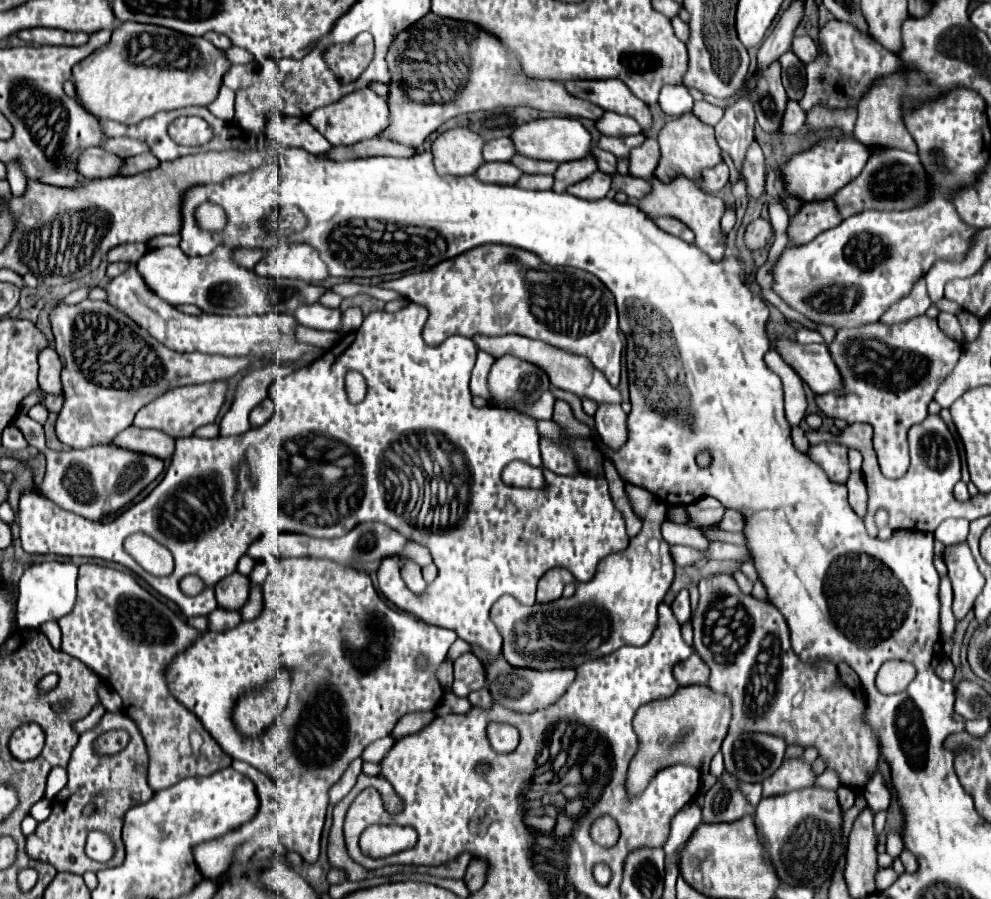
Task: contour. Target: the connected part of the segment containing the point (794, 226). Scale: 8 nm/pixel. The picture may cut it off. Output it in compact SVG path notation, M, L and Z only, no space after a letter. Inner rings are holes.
M832 200L806 202L804 208L798 208L796 214L790 216L786 236L792 246L808 244L818 234L838 226L840 222L842 222L842 218Z

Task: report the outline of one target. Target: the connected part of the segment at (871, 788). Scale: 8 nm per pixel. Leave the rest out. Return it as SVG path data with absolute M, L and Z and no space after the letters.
M878 772L866 784L864 798L868 802L868 808L872 808L874 814L878 814L880 810L888 808L888 804L890 804L890 790L888 790L888 786L884 784L884 780L882 780L882 776Z

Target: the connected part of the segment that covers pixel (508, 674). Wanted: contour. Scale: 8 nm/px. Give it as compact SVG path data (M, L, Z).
M494 660L488 664L488 690L494 702L504 704L504 708L510 708L514 712L536 712L540 708L546 708L548 704L554 704L568 684L576 678L574 670L530 670L530 668L514 668L506 660Z

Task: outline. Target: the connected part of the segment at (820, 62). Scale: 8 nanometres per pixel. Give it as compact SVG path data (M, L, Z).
M830 20L820 28L820 56L806 66L806 92L800 100L804 112L810 112L814 106L828 106L836 110L858 108L864 92L872 88L872 80L880 76L900 72L904 64L896 54L886 50L878 41L862 32L856 32L852 24L844 24L842 20Z

